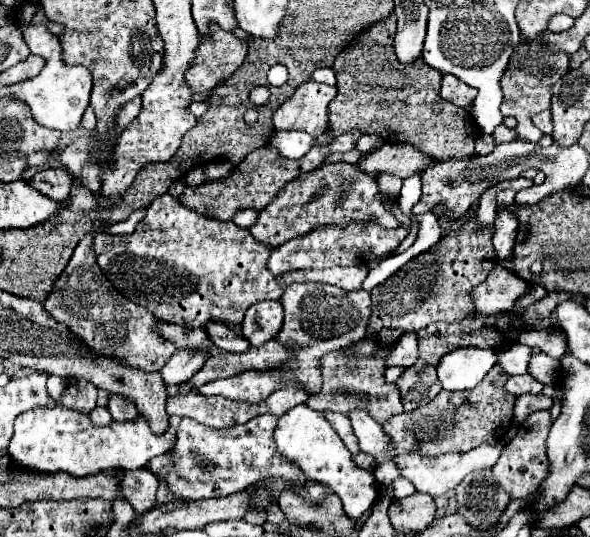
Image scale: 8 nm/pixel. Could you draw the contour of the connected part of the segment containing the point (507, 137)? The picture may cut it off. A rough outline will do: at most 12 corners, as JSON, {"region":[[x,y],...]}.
{"region":[[504,124],[492,133],[495,143],[512,141],[516,138],[515,129]]}

